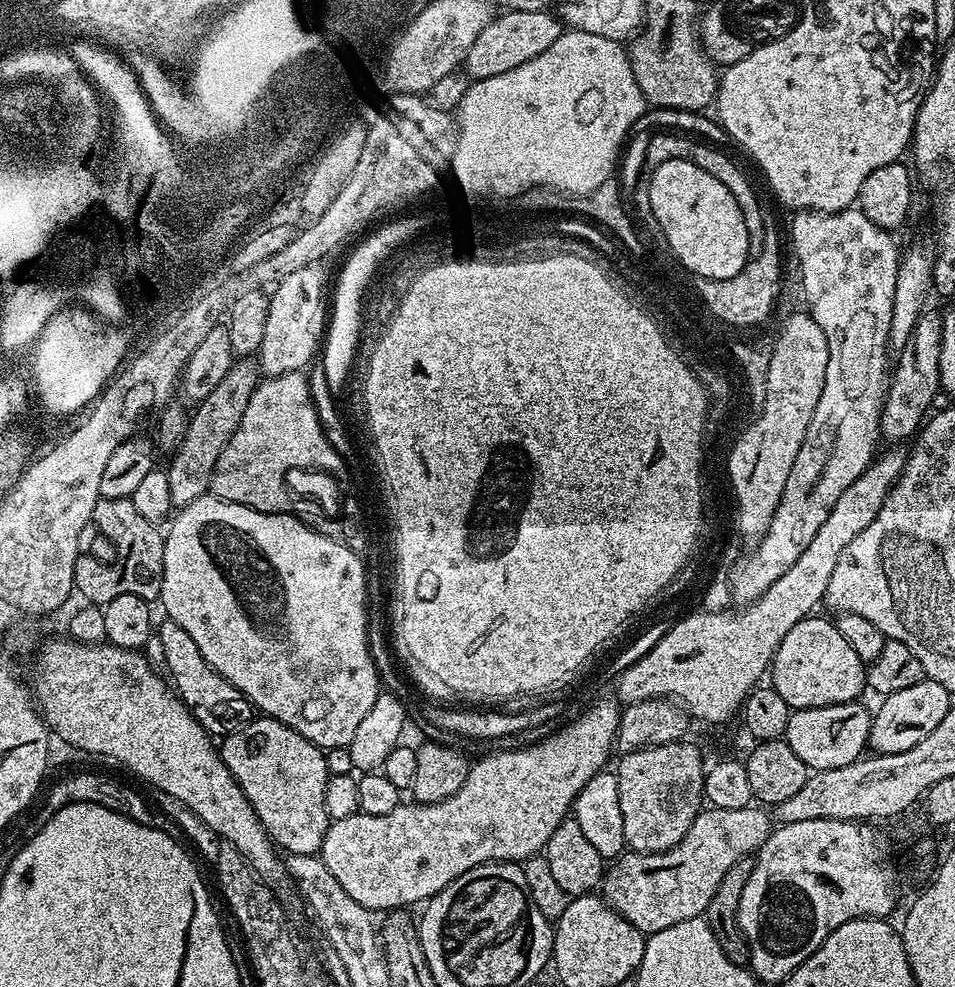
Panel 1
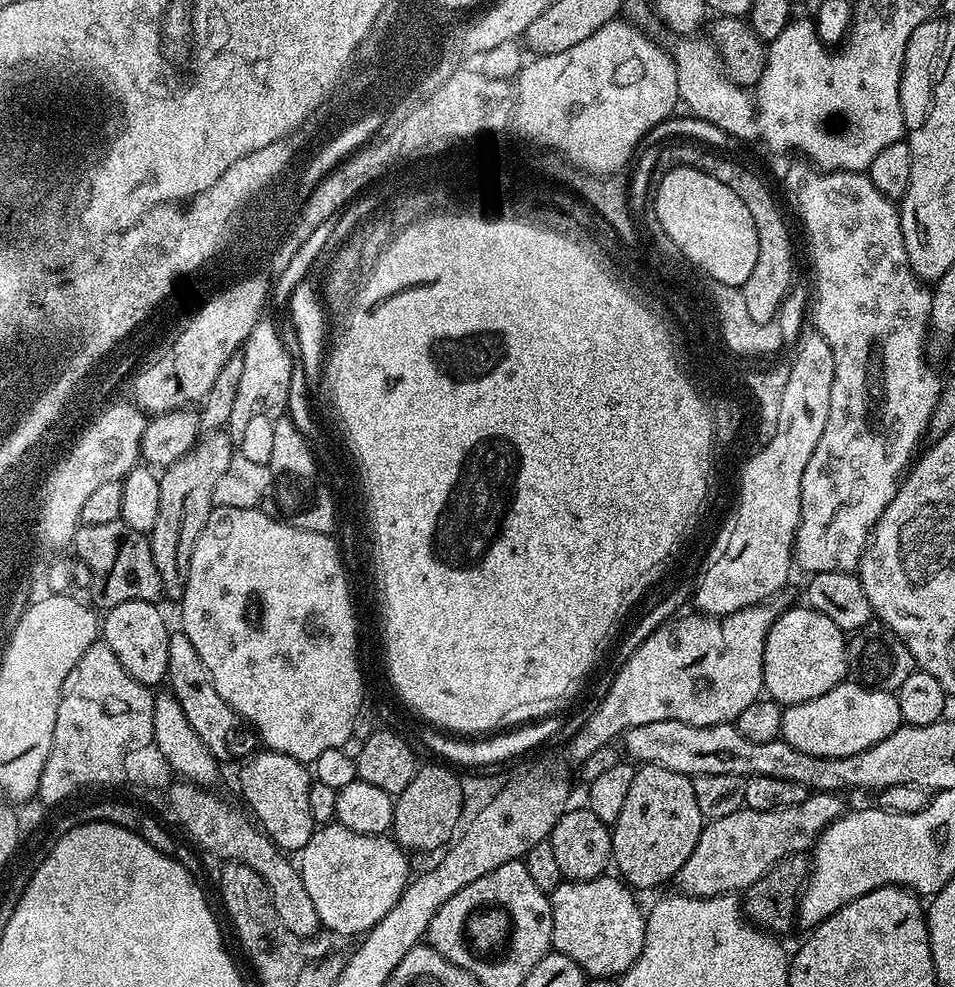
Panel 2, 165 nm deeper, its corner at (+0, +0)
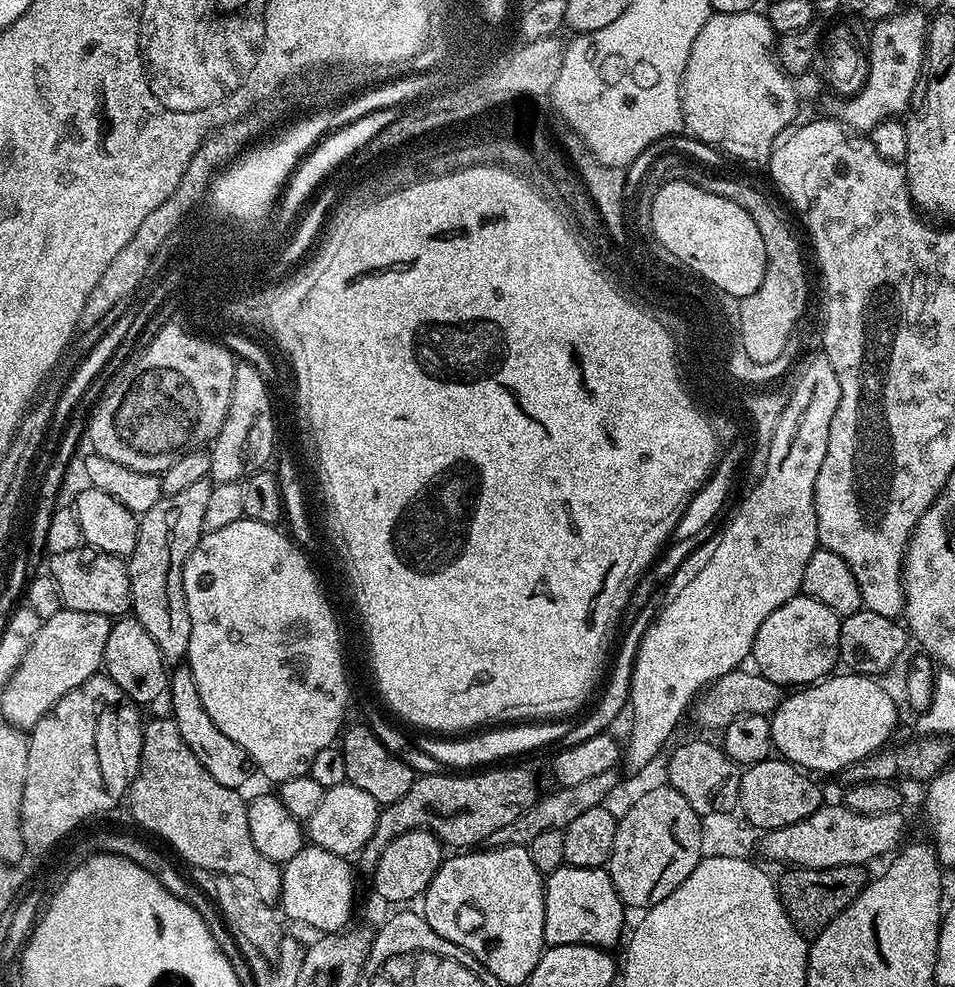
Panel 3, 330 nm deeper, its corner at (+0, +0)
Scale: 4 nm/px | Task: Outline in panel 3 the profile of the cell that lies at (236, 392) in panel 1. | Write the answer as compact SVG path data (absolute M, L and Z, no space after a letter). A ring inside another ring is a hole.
M211 479L199 480L186 486L186 490L178 490L178 494L161 495L157 504L139 517L138 542L126 560L134 619L142 622L150 638L158 642L158 650L168 666L179 665L188 654L190 610L186 606L184 567L206 531L206 505L210 503L213 487Z

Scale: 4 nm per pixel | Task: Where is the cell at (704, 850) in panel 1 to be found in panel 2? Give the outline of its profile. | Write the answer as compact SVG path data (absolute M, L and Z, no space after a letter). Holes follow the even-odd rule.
M812 792L808 797L794 806L775 808L774 810L754 810L750 807L739 808L734 814L726 814L726 818L709 820L705 823L698 838L698 846L694 846L694 854L686 858L686 866L674 877L675 883L680 883L679 891L685 896L722 896L736 894L748 888L762 874L766 874L780 860L787 856L804 854L838 817L844 815L846 805L840 801L839 795L830 792Z

